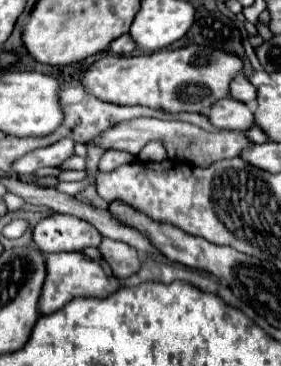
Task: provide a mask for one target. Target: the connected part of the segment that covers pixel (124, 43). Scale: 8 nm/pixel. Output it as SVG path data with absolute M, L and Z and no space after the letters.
M121 35L109 45L109 51L113 55L129 55L129 53L135 51L135 43L133 43L133 39L129 35Z

